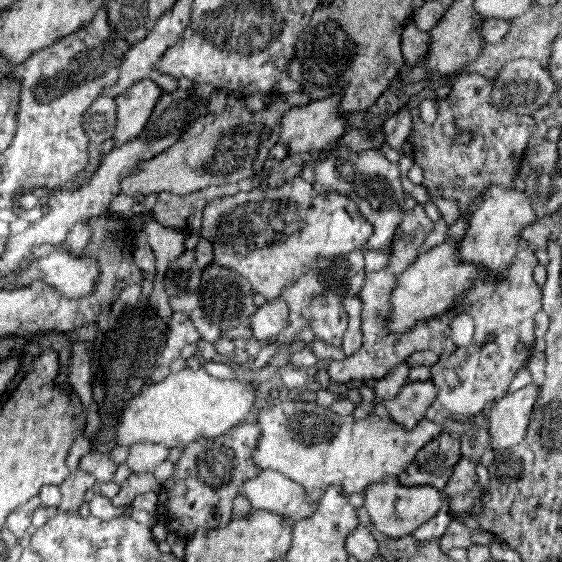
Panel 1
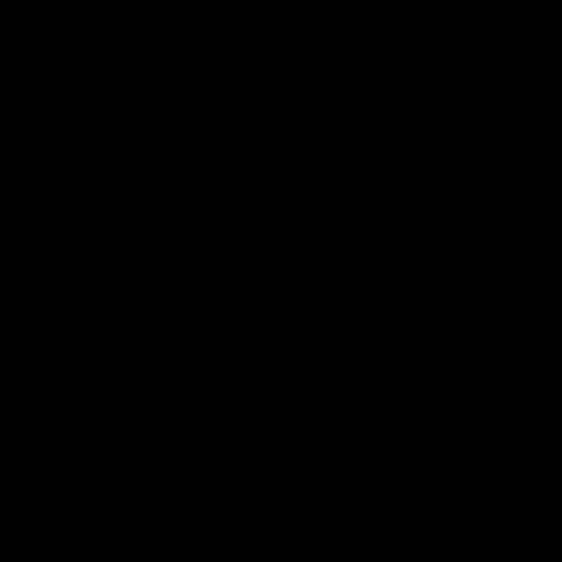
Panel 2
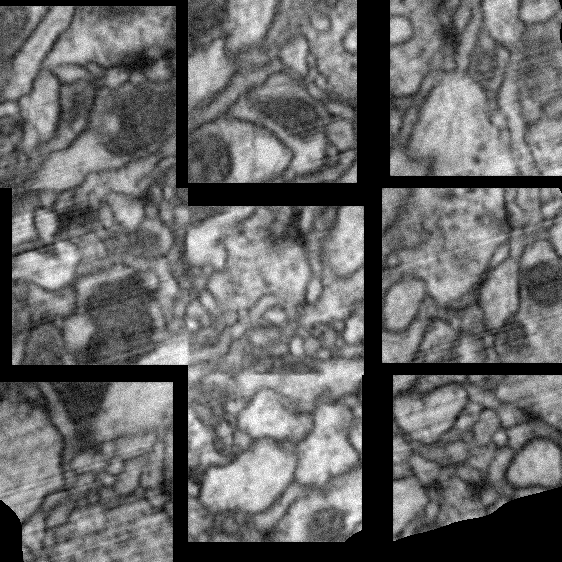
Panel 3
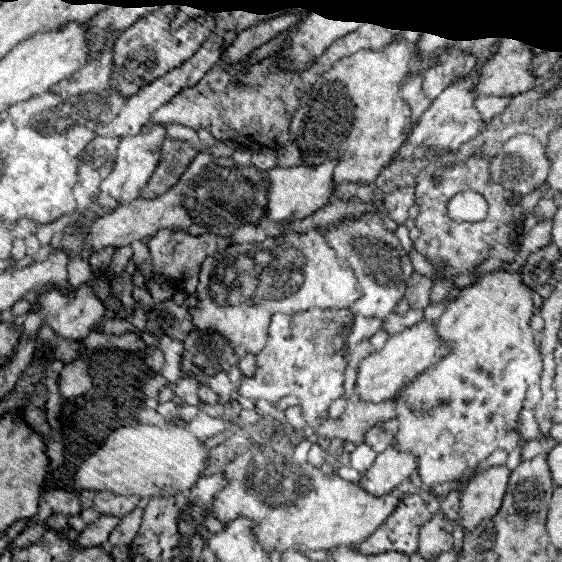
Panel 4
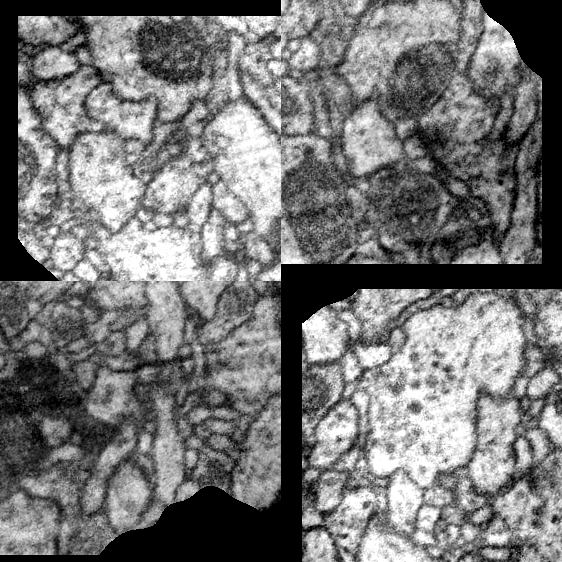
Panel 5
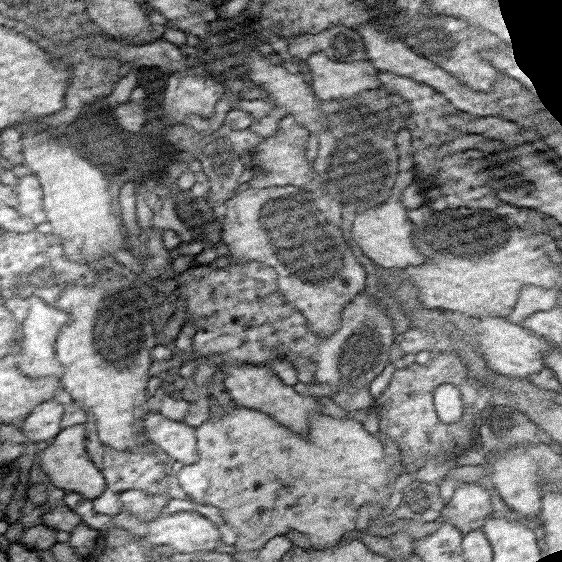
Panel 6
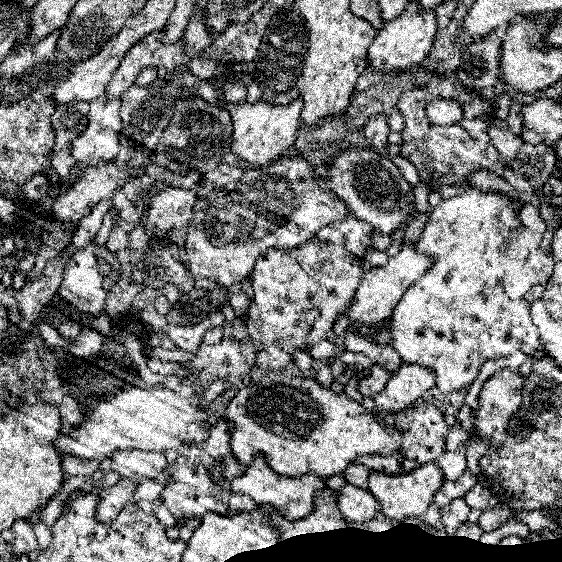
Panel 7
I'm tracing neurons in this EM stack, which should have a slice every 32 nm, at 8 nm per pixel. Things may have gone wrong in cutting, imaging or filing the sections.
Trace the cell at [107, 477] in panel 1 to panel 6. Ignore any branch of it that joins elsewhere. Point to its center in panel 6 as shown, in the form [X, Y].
[11, 142]

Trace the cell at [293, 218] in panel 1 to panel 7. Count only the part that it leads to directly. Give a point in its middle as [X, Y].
[279, 206]

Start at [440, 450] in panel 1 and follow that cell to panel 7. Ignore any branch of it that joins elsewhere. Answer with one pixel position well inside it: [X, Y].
[424, 426]

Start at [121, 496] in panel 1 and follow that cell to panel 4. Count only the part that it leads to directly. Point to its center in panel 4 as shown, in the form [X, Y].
[97, 534]

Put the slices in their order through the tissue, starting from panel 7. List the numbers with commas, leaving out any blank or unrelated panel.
7, 6, 5, 4, 3, 1

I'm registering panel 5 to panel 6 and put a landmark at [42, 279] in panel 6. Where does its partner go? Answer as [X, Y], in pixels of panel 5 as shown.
[170, 149]

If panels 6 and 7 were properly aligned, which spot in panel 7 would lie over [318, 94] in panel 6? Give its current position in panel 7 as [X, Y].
[112, 156]

